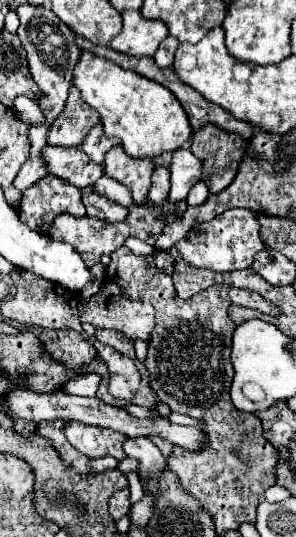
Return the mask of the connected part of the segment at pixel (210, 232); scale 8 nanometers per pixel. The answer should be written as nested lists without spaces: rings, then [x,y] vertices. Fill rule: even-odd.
[[[228,209],[222,215],[218,215],[216,219],[208,221],[204,225],[196,225],[196,229],[192,229],[192,233],[188,233],[188,237],[180,239],[174,247],[180,253],[180,257],[184,257],[184,261],[188,261],[188,265],[204,267],[204,269],[218,271],[218,273],[248,269],[252,265],[256,253],[268,249],[260,235],[258,213],[252,209]]]

